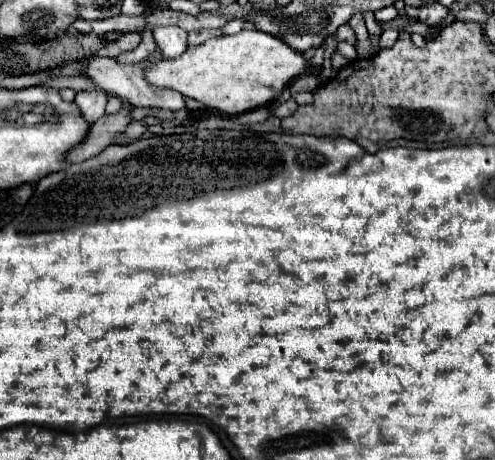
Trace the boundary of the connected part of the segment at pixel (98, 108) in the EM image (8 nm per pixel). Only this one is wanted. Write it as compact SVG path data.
M99 87L95 89L85 89L85 91L79 91L77 97L75 97L75 103L79 105L83 117L89 121L89 123L95 123L99 117L105 115L105 105L107 105L107 93Z

